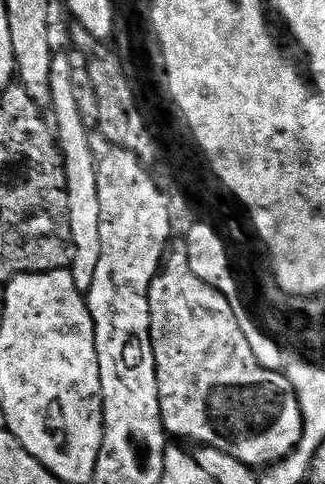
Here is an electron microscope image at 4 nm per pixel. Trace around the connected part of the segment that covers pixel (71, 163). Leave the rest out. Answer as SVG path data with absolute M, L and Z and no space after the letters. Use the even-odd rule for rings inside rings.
M57 51L50 62L50 86L48 95L52 104L54 131L58 137L64 158L64 173L68 183L68 217L72 231L72 262L70 271L74 282L82 290L87 290L94 280L94 269L98 267L98 254L102 254L102 237L98 231L98 178L97 153L92 153L90 129L84 120L74 96L74 78L67 51ZM56 119L56 120L55 120Z

